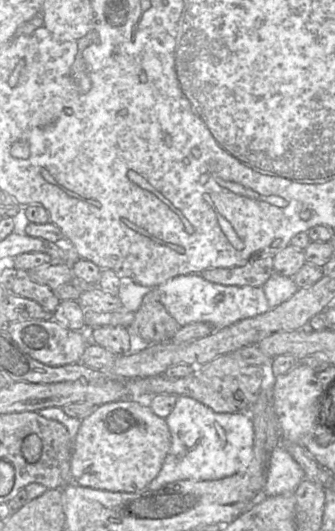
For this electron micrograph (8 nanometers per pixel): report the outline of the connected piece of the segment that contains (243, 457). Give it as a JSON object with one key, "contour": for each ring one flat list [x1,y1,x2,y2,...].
{"contour":[[178,396,171,413,165,418,171,434,171,446,162,468,146,487,147,490,159,490,163,486,180,480,211,481,247,471,253,459,254,428,247,413,216,413,197,400]]}

